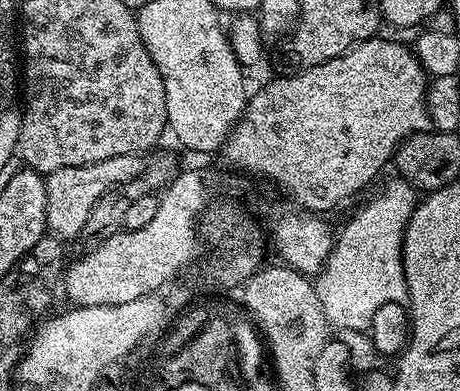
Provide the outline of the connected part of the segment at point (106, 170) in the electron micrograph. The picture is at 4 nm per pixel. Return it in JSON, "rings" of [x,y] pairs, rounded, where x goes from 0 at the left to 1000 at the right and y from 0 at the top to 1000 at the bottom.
{"rings":[[[304,394],[246,396],[246,407],[228,407],[220,417],[193,417],[176,427],[133,427],[133,437],[115,437],[98,453],[98,550],[102,583],[130,611],[170,609],[185,581],[185,560],[193,560],[193,540],[202,540],[202,519],[220,509],[254,473],[267,473],[302,450],[315,412]]]}

